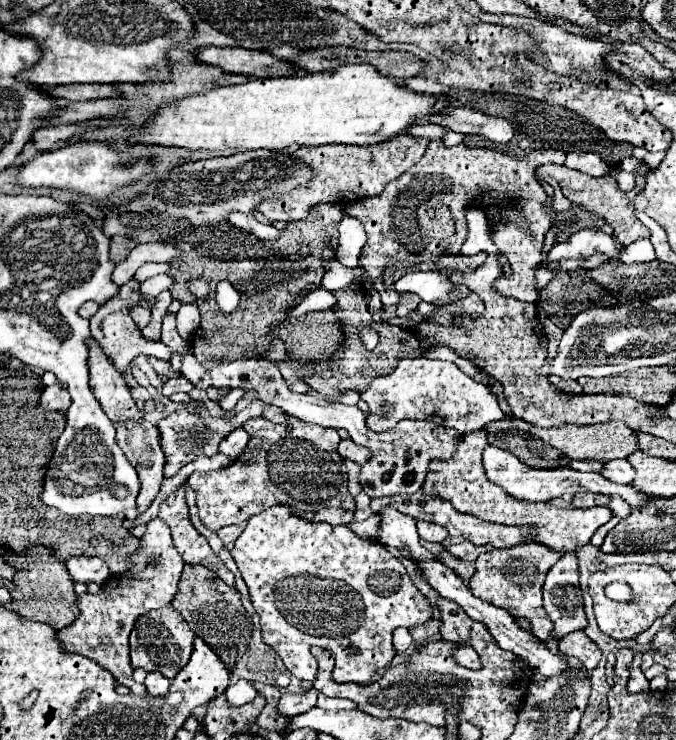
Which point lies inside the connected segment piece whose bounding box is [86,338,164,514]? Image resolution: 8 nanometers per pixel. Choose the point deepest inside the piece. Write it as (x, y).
(138, 439)

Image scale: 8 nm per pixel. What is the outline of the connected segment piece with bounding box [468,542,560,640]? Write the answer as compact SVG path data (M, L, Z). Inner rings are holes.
M526 542L512 548L502 550L490 550L482 552L476 560L476 572L470 578L470 592L486 602L492 602L500 608L510 610L510 616L514 618L526 618L530 622L530 630L540 640L546 640L552 630L552 622L548 620L544 608L542 608L542 584L550 570L550 566L560 558L560 552L552 552L544 544L538 542ZM516 556L520 556L520 566L516 562Z

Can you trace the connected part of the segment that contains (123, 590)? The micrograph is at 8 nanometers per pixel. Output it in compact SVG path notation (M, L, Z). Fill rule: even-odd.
M154 518L152 522L148 522L148 530L140 540L140 550L138 554L130 556L130 568L124 574L118 576L110 576L102 586L100 592L96 594L80 594L78 596L78 616L76 620L58 630L58 640L62 640L62 648L66 648L66 652L74 652L74 654L82 654L90 660L96 660L102 668L106 668L114 680L126 688L130 688L132 694L138 696L146 696L146 688L144 684L138 684L132 680L132 666L130 666L130 658L128 658L128 636L134 628L134 622L138 620L138 616L154 610L154 608L162 608L166 604L172 602L174 594L176 594L176 584L180 580L184 568L184 560L180 558L178 550L174 550L172 544L172 536L170 536L170 528L166 528L166 524L160 518Z

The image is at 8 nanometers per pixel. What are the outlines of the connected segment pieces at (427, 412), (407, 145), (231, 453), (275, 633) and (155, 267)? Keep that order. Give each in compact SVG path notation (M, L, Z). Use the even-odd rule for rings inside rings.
M404 358L390 376L376 378L368 390L360 394L368 404L368 428L372 432L384 432L394 428L398 420L430 420L438 426L454 428L460 434L482 430L488 422L502 420L504 412L498 408L498 400L488 386L474 382L454 362Z
M396 136L394 140L386 140L386 144L372 144L372 146L316 146L316 148L298 148L292 152L294 160L300 160L310 166L312 180L290 190L286 196L274 196L274 200L264 200L260 204L260 212L270 222L274 220L302 220L308 214L308 208L332 202L332 204L348 204L354 200L362 200L368 196L376 196L384 190L384 186L398 178L402 172L410 170L412 164L420 160L428 146L426 138L416 136Z
M236 428L228 438L224 438L224 440L220 442L220 452L234 460L234 458L238 458L238 456L242 454L242 450L246 448L246 444L248 444L246 432L244 432L242 428Z
M274 506L274 508L268 508L264 510L262 514L256 514L248 520L248 526L246 530L242 532L242 536L236 540L234 544L234 550L232 550L232 558L248 586L248 592L250 592L250 602L256 610L256 614L260 616L260 628L262 628L262 640L274 648L274 652L282 658L284 666L298 678L298 680L308 680L312 682L317 676L317 661L310 652L312 646L320 646L320 648L328 648L334 652L336 656L336 668L332 672L332 680L334 682L354 682L354 684L364 684L372 678L372 674L380 668L386 668L392 658L394 658L394 648L392 648L392 632L400 626L404 628L412 628L412 626L418 626L422 622L428 622L432 618L432 606L430 602L414 588L404 564L392 556L384 544L380 544L378 540L364 540L360 538L358 534L354 534L348 526L330 526L326 522L308 522L304 518L298 518L294 514L290 514L286 508L282 506ZM346 648L354 648L356 650L356 656L344 656L344 650Z
M142 264L142 266L136 270L134 278L138 278L140 282L144 282L144 280L156 276L156 274L166 272L166 270L168 270L168 264Z

